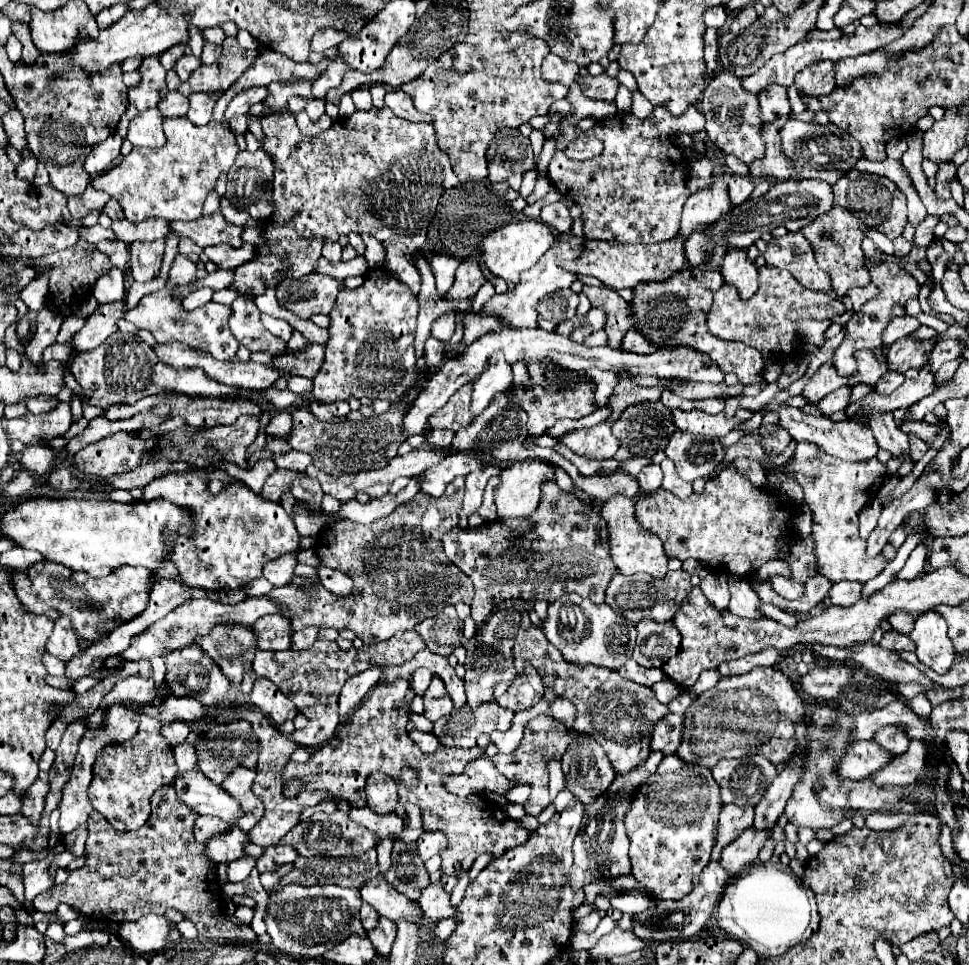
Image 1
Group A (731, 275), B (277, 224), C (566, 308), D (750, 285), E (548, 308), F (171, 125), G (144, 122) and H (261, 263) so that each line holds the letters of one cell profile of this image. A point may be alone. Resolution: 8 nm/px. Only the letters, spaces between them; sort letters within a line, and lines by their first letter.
A D
B H
C E
F
G

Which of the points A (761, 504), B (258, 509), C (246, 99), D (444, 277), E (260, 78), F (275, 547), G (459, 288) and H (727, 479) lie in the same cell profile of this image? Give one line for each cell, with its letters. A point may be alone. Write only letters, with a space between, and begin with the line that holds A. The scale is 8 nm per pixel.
A H
B F
C
D
E
G

